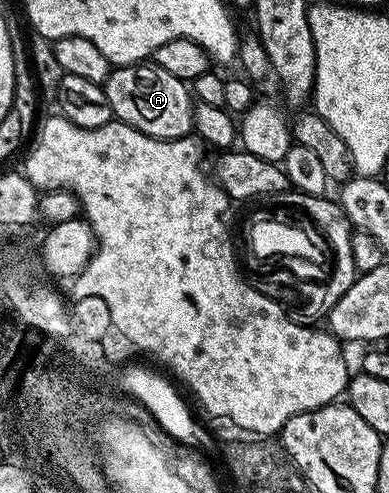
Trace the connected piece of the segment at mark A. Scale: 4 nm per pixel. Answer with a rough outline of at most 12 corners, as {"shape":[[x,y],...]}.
{"shape":[[154,61],[102,83],[118,121],[154,138],[195,129],[188,83]]}

